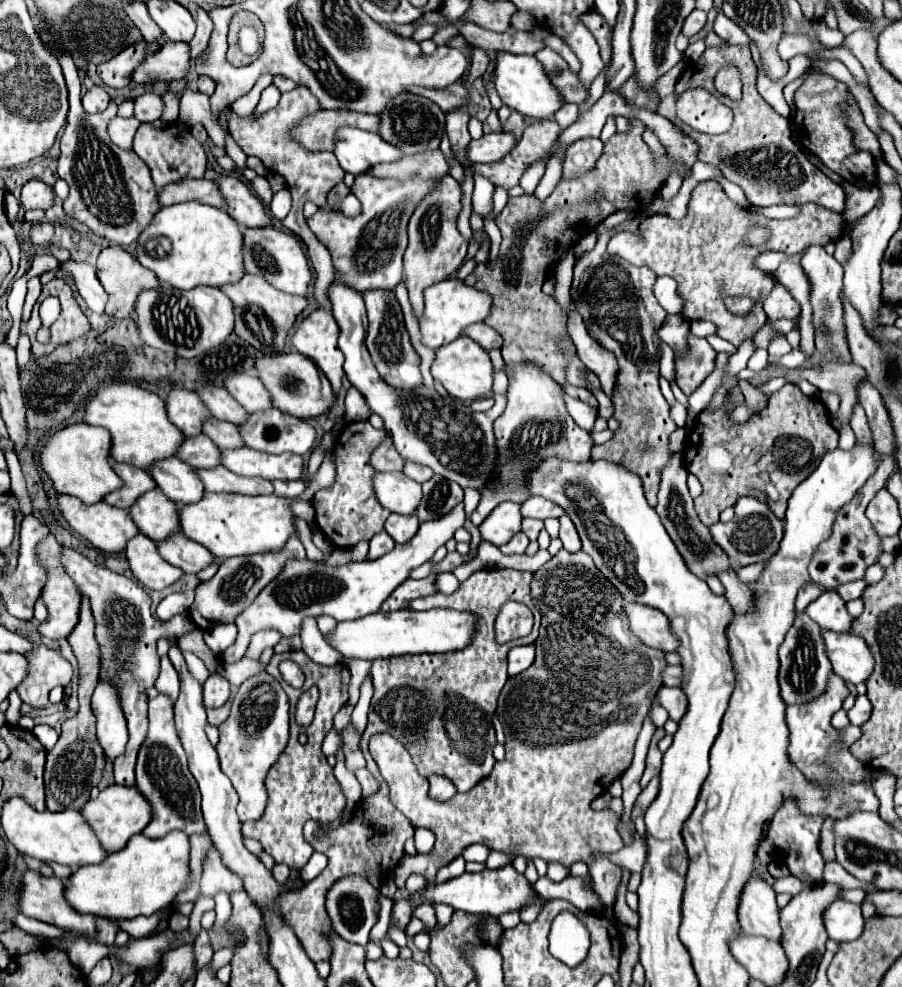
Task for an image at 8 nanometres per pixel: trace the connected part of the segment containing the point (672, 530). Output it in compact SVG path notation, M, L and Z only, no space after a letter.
M674 453L670 457L670 465L666 465L666 469L662 469L662 477L660 477L660 491L658 491L658 505L656 505L656 513L662 519L662 525L666 527L668 535L672 537L672 541L676 543L680 555L684 557L686 565L690 567L692 573L696 573L700 579L706 579L708 575L716 575L724 569L730 567L730 559L726 557L726 553L712 541L708 527L702 525L696 517L694 511L694 503L692 497L688 493L686 487L686 477L688 471L684 467L684 457L680 453Z

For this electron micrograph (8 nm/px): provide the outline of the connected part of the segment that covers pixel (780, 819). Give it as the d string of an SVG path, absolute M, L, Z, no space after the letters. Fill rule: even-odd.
M786 797L780 805L780 809L774 813L770 829L768 829L768 839L772 839L774 843L774 851L776 855L782 855L782 863L788 867L788 871L798 877L802 883L812 885L812 883L822 883L824 877L824 857L818 849L818 841L820 841L820 827L824 823L824 815L806 815L798 809L796 801L792 797Z

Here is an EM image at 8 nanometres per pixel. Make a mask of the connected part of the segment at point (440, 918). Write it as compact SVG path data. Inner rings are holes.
M438 904L434 906L437 918L436 928L445 926L451 920L454 909L448 905Z

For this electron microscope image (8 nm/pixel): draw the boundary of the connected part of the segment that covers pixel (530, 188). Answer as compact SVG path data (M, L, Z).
M540 161L540 163L532 165L532 167L528 167L528 171L522 175L522 179L520 179L520 187L524 189L526 195L532 195L532 193L534 193L536 185L538 185L542 173L544 173L544 163L546 163L546 161Z

